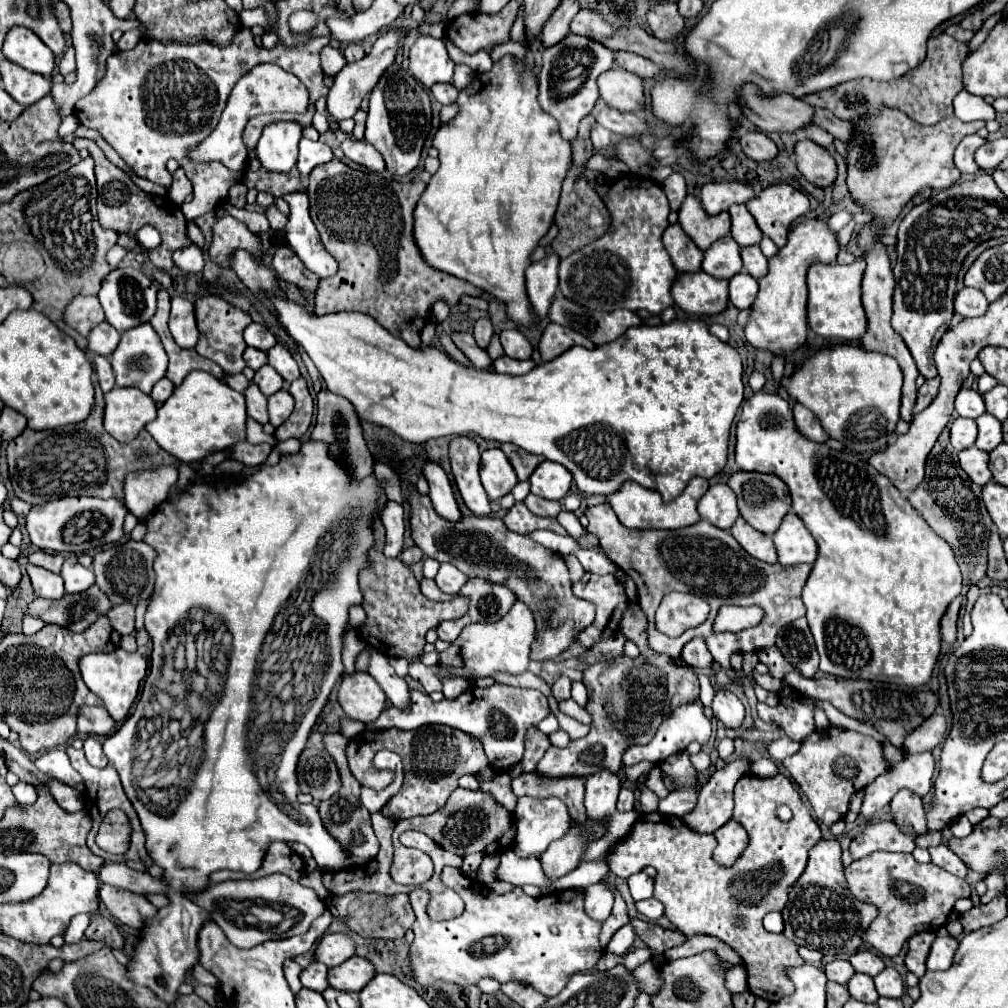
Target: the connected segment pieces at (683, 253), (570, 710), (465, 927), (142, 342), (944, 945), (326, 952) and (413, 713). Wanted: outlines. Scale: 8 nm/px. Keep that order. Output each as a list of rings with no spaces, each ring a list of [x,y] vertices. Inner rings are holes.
[[[679,224],[667,226],[667,230],[663,232],[663,244],[677,272],[695,272],[701,268],[703,252],[695,246],[695,242],[683,232]]]
[[[563,700],[563,702],[559,702],[559,708],[565,712],[565,714],[569,714],[569,716],[573,716],[573,718],[579,718],[579,722],[583,722],[583,724],[589,724],[589,714],[587,714],[587,710],[583,710],[583,708],[579,708],[573,700]]]
[[[449,866],[443,870],[441,882],[461,896],[461,900],[465,902],[465,912],[453,920],[437,922],[437,920],[431,920],[427,914],[431,894],[423,888],[413,890],[409,894],[413,912],[417,916],[413,924],[415,940],[409,946],[409,968],[413,972],[413,980],[419,986],[431,986],[433,982],[439,982],[439,980],[457,984],[457,986],[473,986],[481,978],[495,978],[499,984],[505,984],[511,980],[529,984],[543,996],[551,998],[559,994],[559,990],[563,990],[571,974],[593,968],[601,958],[601,942],[599,942],[601,924],[591,920],[585,914],[583,890],[575,890],[575,888],[555,890],[549,896],[531,898],[521,888],[513,888],[511,892],[499,896],[499,894],[493,894],[485,884],[471,880],[463,876],[457,868],[449,868]]]
[[[141,324],[121,334],[121,342],[115,348],[115,352],[111,354],[111,366],[117,378],[117,386],[133,386],[149,394],[153,384],[161,380],[167,372],[167,354],[155,330],[149,324]]]
[[[937,936],[927,958],[927,970],[947,970],[953,964],[957,946],[959,942],[953,936]]]
[[[325,934],[315,948],[315,960],[323,962],[329,968],[343,964],[353,954],[355,954],[355,942],[345,934]]]
[[[493,684],[487,688],[471,686],[465,690],[459,698],[447,700],[443,698],[441,702],[433,702],[429,694],[411,690],[411,704],[407,710],[401,710],[397,706],[385,708],[377,722],[369,724],[369,730],[379,730],[379,728],[419,728],[423,724],[447,724],[457,730],[463,730],[477,740],[481,740],[485,754],[489,758],[489,766],[499,774],[499,772],[509,772],[519,758],[523,758],[523,734],[527,726],[535,726],[539,720],[543,720],[549,714],[549,702],[547,698],[533,688],[513,688],[505,684]]]

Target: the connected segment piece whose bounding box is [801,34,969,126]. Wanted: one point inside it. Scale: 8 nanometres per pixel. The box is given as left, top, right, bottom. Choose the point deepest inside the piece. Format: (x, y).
(925, 94)

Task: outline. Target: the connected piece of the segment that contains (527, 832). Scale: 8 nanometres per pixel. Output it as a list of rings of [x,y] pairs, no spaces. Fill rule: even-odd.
[[[523,796],[523,798],[519,798],[513,816],[515,816],[515,828],[517,828],[517,848],[515,848],[515,854],[519,854],[523,858],[527,858],[527,856],[533,858],[537,854],[545,852],[547,846],[553,840],[563,838],[567,834],[567,830],[571,828],[571,818],[569,818],[567,806],[565,806],[565,802],[556,797],[535,800],[533,797]]]

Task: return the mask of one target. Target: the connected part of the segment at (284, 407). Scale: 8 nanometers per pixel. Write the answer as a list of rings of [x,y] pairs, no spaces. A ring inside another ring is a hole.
[[[281,388],[275,396],[269,396],[269,422],[273,426],[281,426],[289,416],[291,412],[295,410],[295,402],[293,402],[293,396]]]

